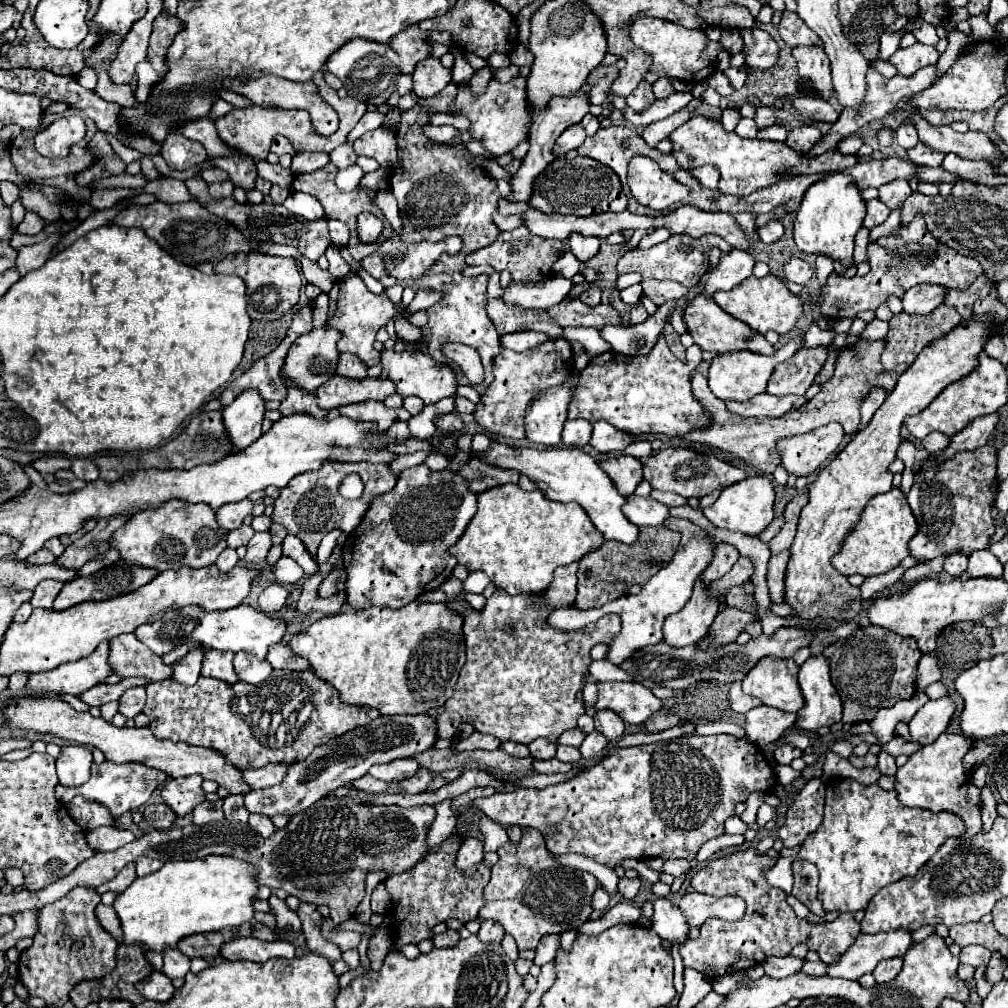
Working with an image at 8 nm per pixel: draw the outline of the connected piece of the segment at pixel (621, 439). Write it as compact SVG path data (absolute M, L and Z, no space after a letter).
M595 422L593 424L593 436L591 446L597 452L623 452L631 444L631 436L617 430L615 426L609 426L609 422Z

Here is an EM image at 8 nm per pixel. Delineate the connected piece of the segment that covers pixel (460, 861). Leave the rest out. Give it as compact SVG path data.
M469 836L457 852L457 868L463 870L469 866L475 866L481 860L483 860L483 842L481 842L481 838Z

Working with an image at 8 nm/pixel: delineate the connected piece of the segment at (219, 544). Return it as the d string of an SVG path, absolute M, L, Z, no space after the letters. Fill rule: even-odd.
M177 500L167 502L165 506L145 510L145 512L139 512L139 514L131 516L125 522L125 526L115 530L113 536L111 536L113 548L119 550L121 558L125 558L129 562L135 562L135 564L141 564L141 566L147 566L147 568L155 568L155 570L179 568L181 564L189 566L189 568L211 566L217 560L217 556L227 548L225 540L227 540L227 532L217 526L215 512L209 506L205 506L205 504L185 504L185 502L177 502Z

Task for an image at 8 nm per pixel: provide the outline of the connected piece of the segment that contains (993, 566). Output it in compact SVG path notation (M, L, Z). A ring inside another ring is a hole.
M977 550L969 556L967 574L973 578L979 578L979 576L999 578L1003 576L1003 564L989 550Z

